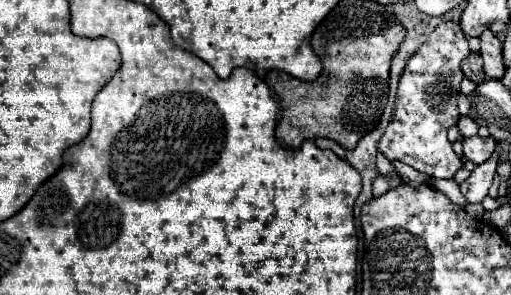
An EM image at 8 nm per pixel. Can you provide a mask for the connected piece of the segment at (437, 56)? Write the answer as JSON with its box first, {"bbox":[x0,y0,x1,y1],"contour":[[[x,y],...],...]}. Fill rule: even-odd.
{"bbox":[377,23,469,179],"contour":[[[441,23],[433,35],[429,35],[419,51],[409,59],[401,75],[395,113],[377,145],[379,153],[389,161],[401,161],[435,179],[451,179],[463,167],[447,139],[447,131],[457,125],[461,117],[457,109],[457,95],[461,93],[463,81],[461,61],[469,57],[469,53],[469,45],[459,23]]]}

